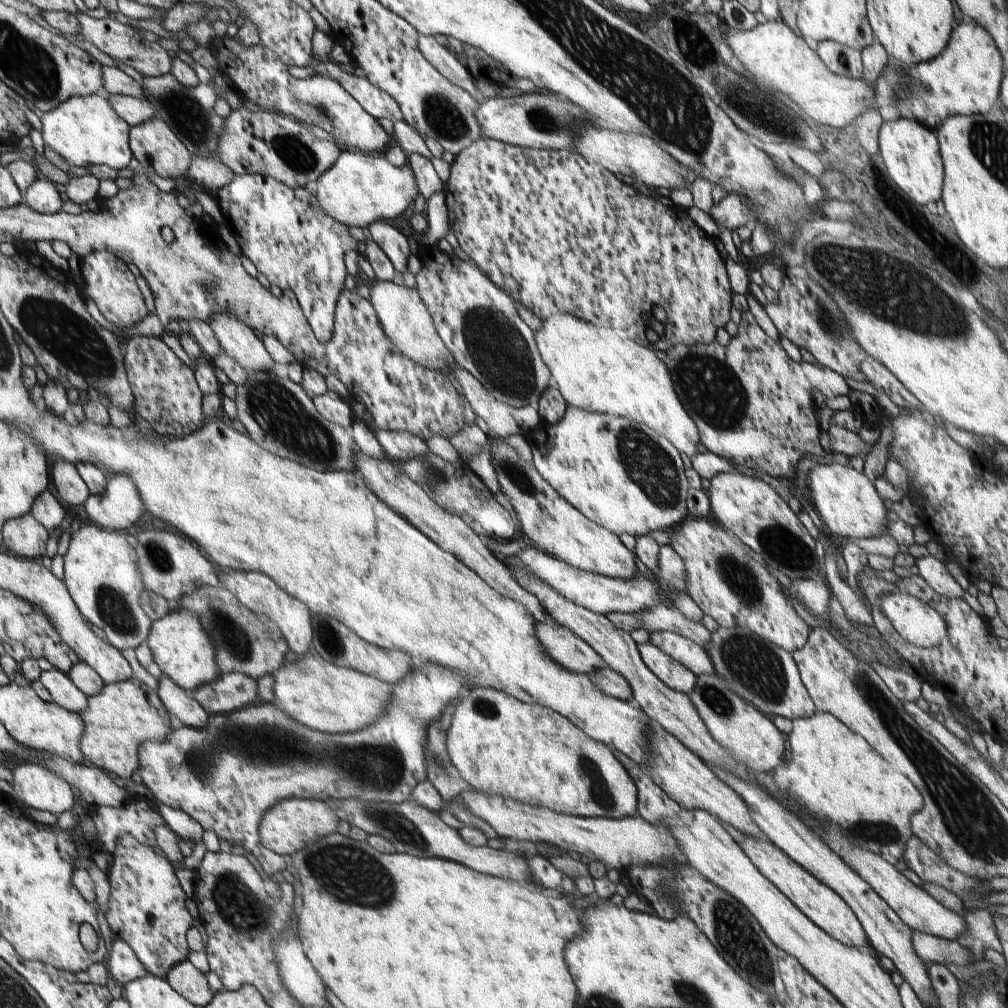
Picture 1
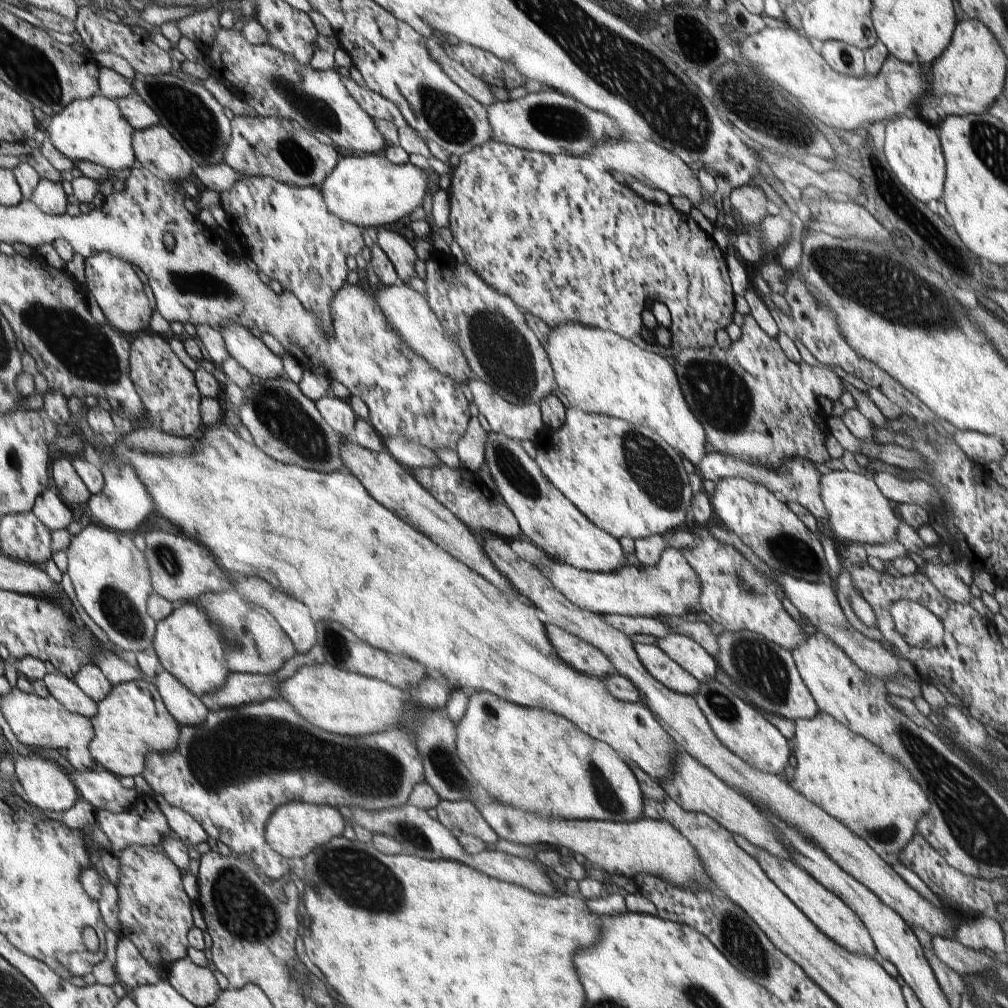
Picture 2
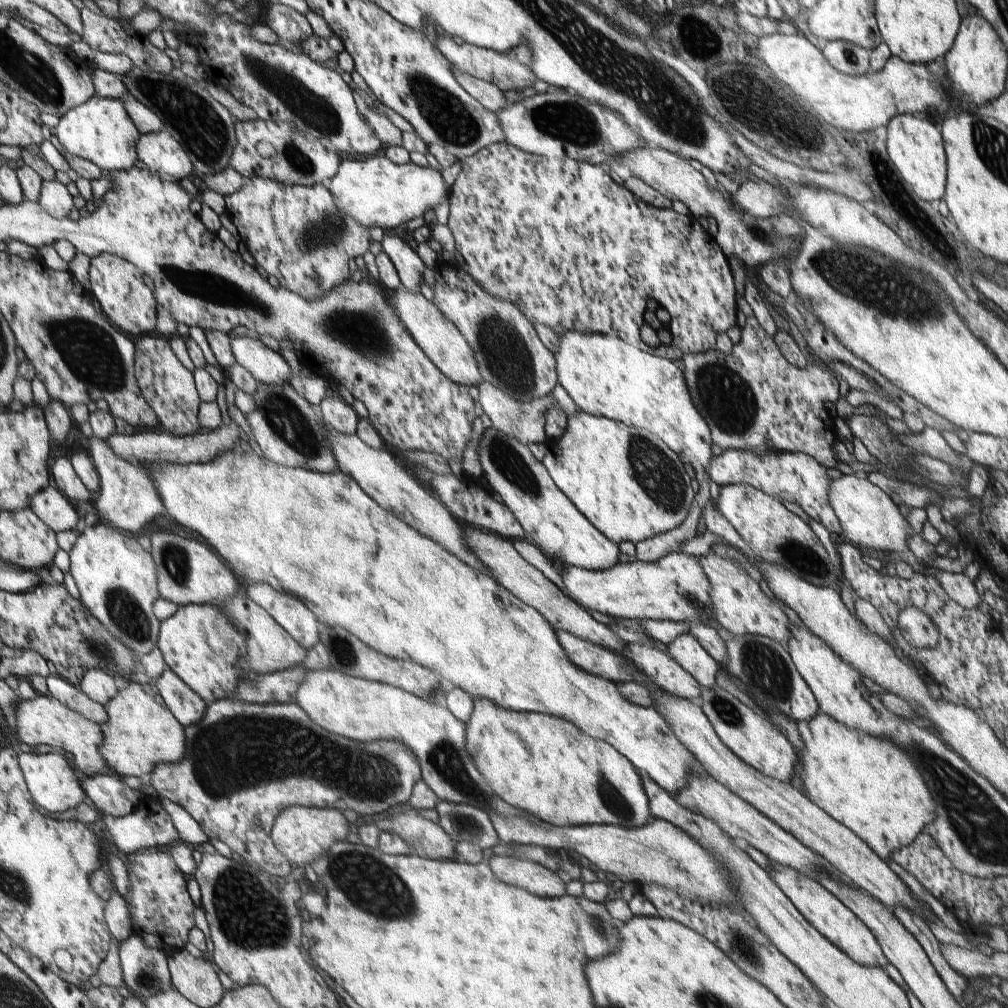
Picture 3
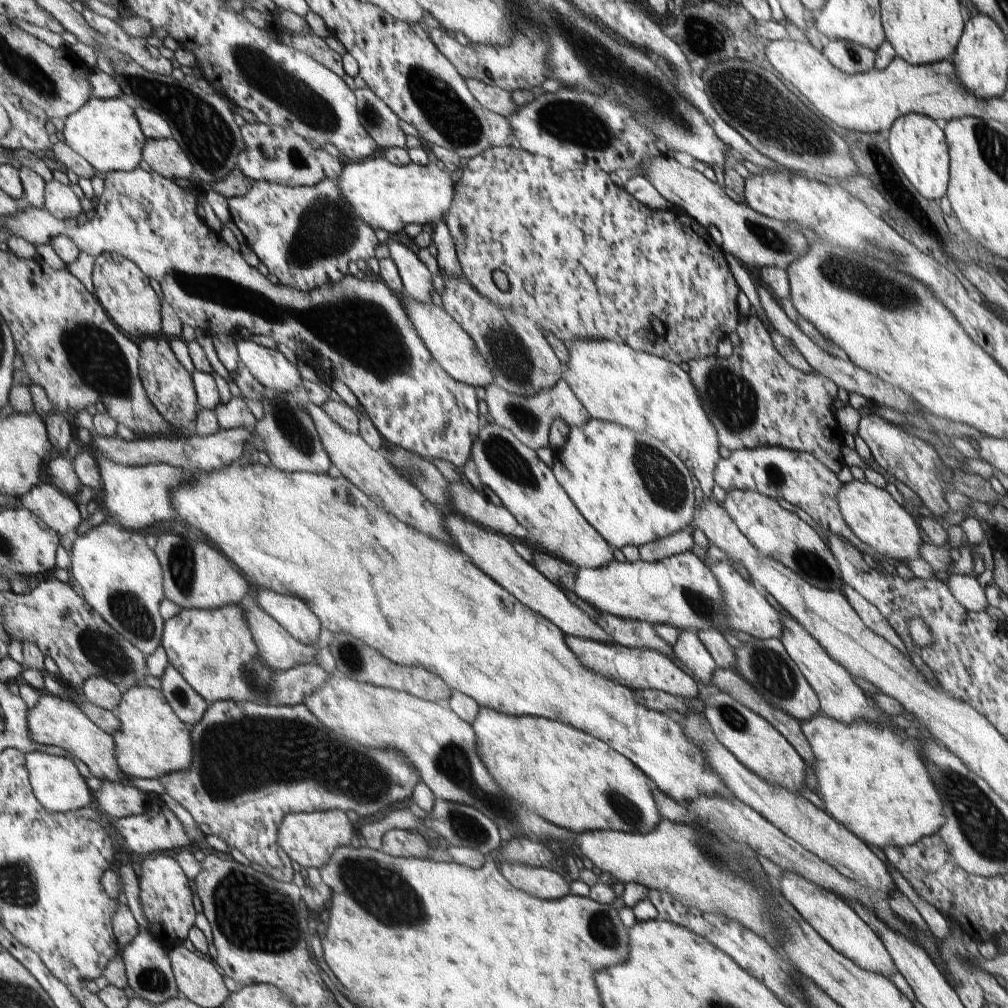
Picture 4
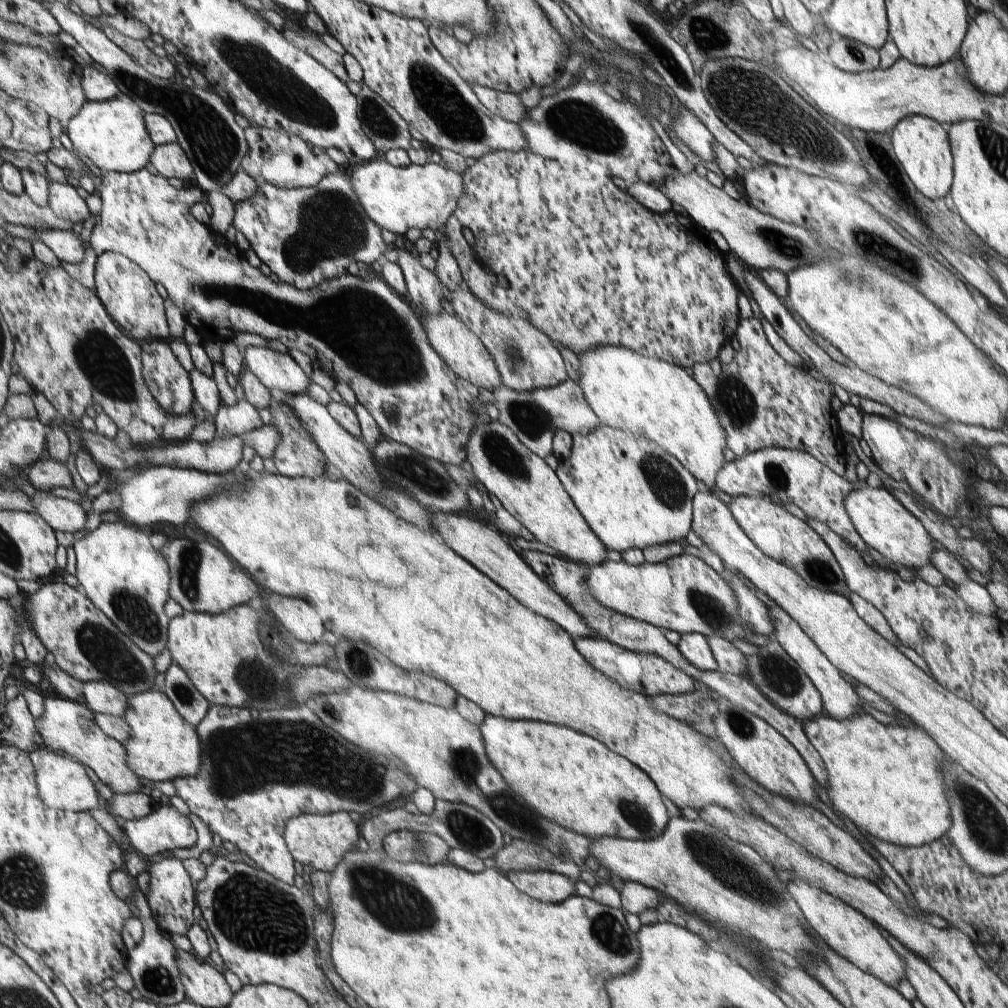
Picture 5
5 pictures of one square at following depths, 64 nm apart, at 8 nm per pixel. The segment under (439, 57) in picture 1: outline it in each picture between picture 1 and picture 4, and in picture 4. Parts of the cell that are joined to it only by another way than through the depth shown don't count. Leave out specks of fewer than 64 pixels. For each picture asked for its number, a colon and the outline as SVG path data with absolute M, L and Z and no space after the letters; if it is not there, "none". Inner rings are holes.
2: M431 36L429 40L425 40L425 42L427 42L427 48L429 48L431 58L441 66L441 70L443 70L461 90L465 90L469 96L473 96L477 102L481 102L485 108L495 102L493 94L489 92L489 86L487 86L481 78L477 78L477 76L473 76L469 70L465 70L465 68L463 68L459 62L455 62L449 54L445 54L445 48L439 46L433 36Z
3: M451 66L451 70L453 70L453 76L457 78L457 82L459 82L483 108L487 108L489 112L497 112L497 110L501 110L501 108L507 106L507 102L505 102L505 98L503 98L503 92L501 92L495 84L489 84L489 82L485 82L485 80L479 80L479 78L475 78L475 76L469 76L469 74L461 72L461 70L455 70L453 66Z
4: M465 80L465 84L487 112L495 112L495 114L499 114L503 118L509 118L515 112L517 106L515 106L515 102L513 102L513 98L511 98L511 94L507 90L487 86L487 84L479 82L479 80Z

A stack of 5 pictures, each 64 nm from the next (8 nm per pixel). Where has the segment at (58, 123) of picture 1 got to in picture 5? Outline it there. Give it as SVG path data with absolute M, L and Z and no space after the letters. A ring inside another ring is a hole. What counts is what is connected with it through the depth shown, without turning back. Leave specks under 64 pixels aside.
M115 96L105 102L85 102L81 112L67 122L65 132L73 144L73 154L85 156L101 172L139 172L155 150L155 144L145 128L143 110L125 96Z

